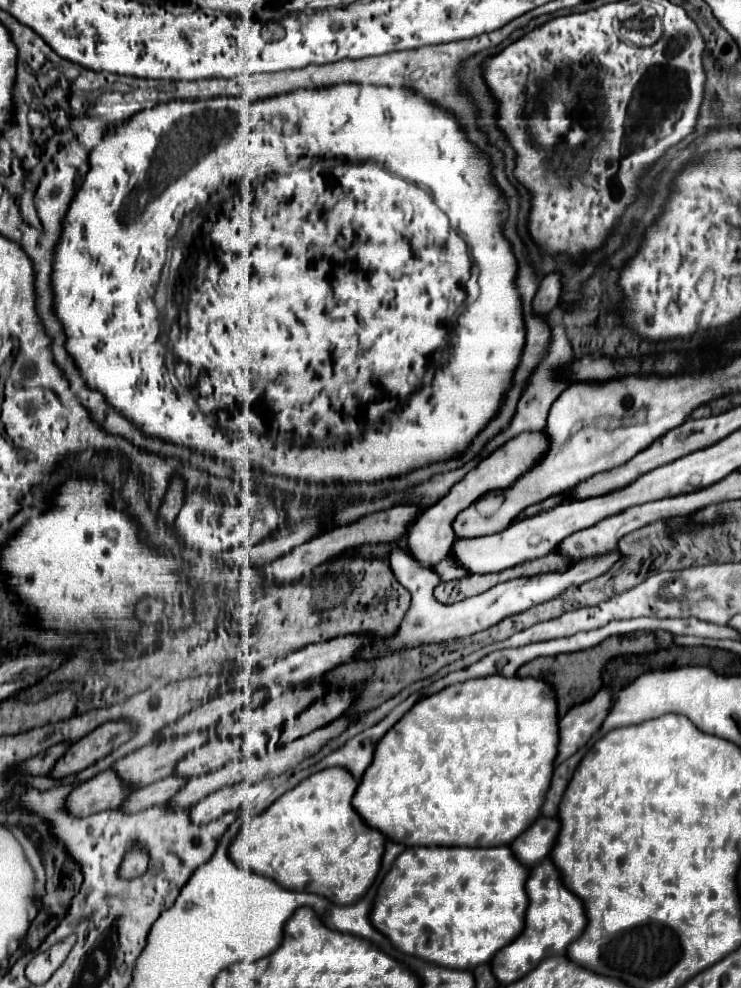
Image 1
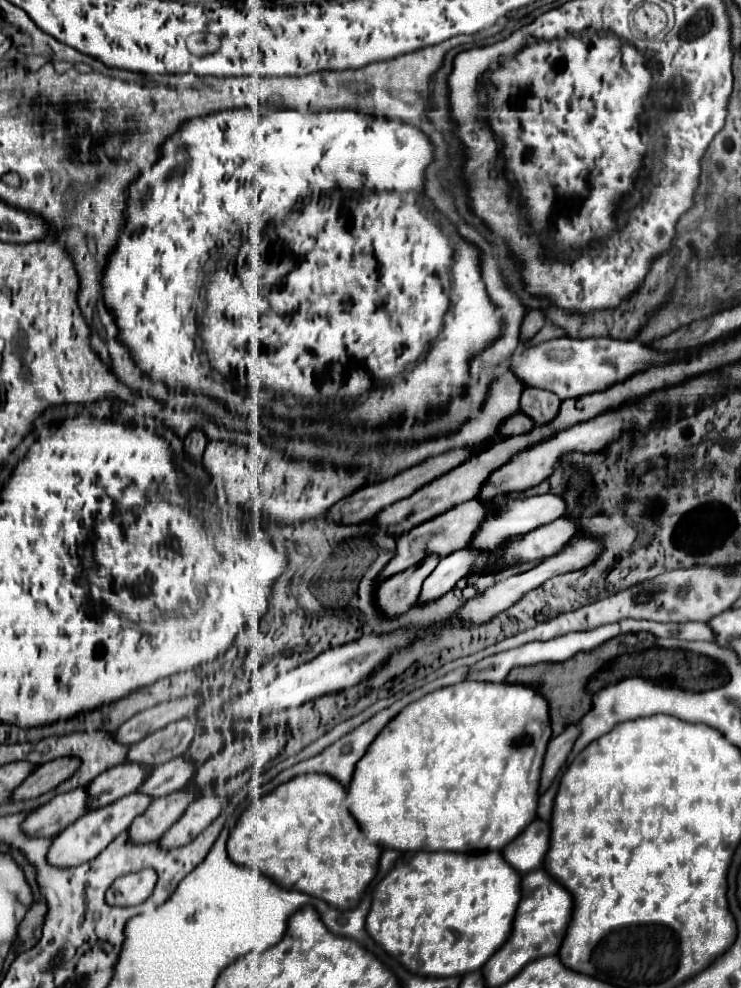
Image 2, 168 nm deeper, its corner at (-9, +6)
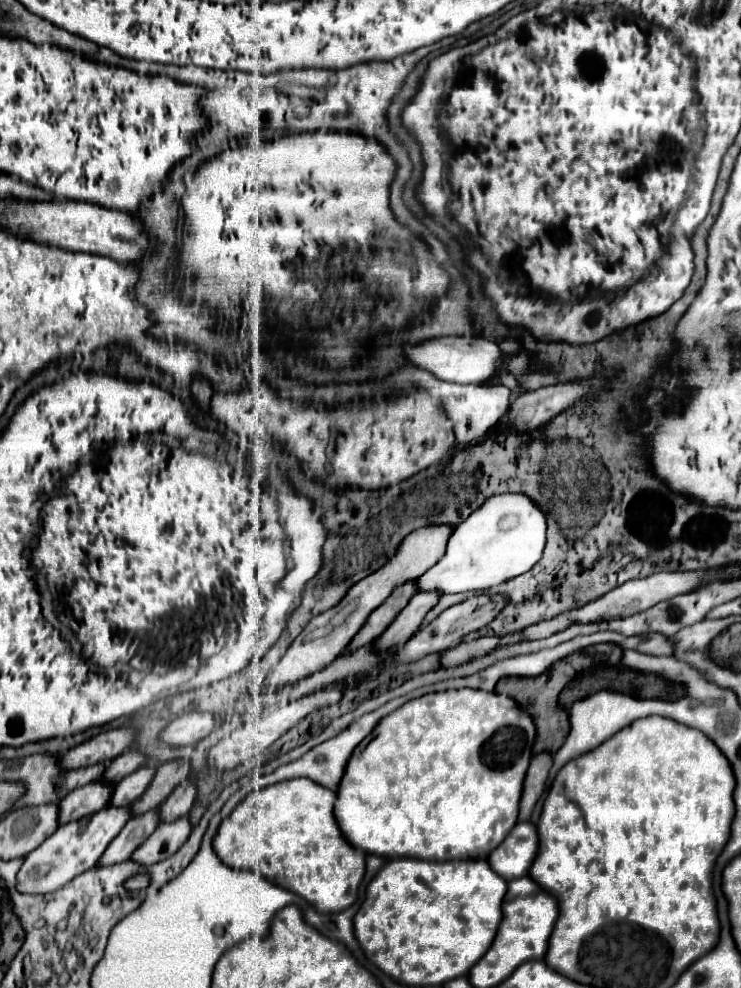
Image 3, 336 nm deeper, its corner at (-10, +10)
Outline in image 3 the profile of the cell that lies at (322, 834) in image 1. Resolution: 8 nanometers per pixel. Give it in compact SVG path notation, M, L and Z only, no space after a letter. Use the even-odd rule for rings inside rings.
M290 779L258 789L250 793L242 803L238 803L236 809L220 823L212 839L214 853L220 855L220 859L228 867L250 869L264 879L270 879L270 883L276 883L278 887L284 887L286 891L304 897L312 907L316 907L318 913L338 913L350 907L358 897L358 885L364 877L366 855L354 849L342 837L332 815L334 799L334 791L318 787L318 783L310 779Z

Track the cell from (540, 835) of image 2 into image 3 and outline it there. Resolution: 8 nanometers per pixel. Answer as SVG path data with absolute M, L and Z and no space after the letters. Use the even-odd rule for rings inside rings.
M518 823L510 835L490 853L488 863L504 881L518 879L528 873L538 851L538 833L532 823Z

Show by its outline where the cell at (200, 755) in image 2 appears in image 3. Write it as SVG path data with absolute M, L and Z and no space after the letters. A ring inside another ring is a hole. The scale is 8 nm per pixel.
M172 761L172 763L166 763L162 767L156 769L156 775L150 783L150 787L146 789L144 795L140 795L132 807L134 807L134 815L140 815L140 813L146 813L146 811L152 811L156 807L160 807L160 803L170 795L170 791L188 777L190 773L190 765L188 761Z

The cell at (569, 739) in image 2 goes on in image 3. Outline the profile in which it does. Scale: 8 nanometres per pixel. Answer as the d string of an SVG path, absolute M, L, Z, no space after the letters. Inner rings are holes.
M540 753L532 759L526 777L524 777L524 789L522 789L522 799L520 799L520 813L518 813L518 821L528 821L532 815L532 809L538 801L538 797L544 791L546 779L548 779L548 771L552 767L552 757L550 753Z

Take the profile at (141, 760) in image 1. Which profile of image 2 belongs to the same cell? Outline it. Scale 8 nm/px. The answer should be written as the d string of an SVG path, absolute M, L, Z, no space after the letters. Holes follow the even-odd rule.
M121 763L103 771L89 785L89 807L99 809L105 807L129 793L135 793L141 783L149 777L151 767L143 767L143 763Z

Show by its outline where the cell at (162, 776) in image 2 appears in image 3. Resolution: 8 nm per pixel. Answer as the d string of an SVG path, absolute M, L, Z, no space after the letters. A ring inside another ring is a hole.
M140 767L138 771L126 775L118 785L114 785L114 795L110 799L110 807L126 807L126 803L134 803L150 785L156 769Z

